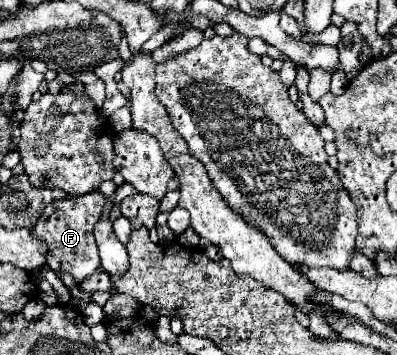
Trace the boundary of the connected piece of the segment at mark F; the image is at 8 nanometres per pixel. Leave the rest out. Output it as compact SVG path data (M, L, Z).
M92 190L82 196L66 196L54 200L42 210L36 226L32 228L32 236L48 246L46 266L58 278L62 278L62 274L70 274L76 280L76 284L80 284L98 270L100 254L92 230L94 224L100 220L102 208L104 208L104 194L100 190Z

